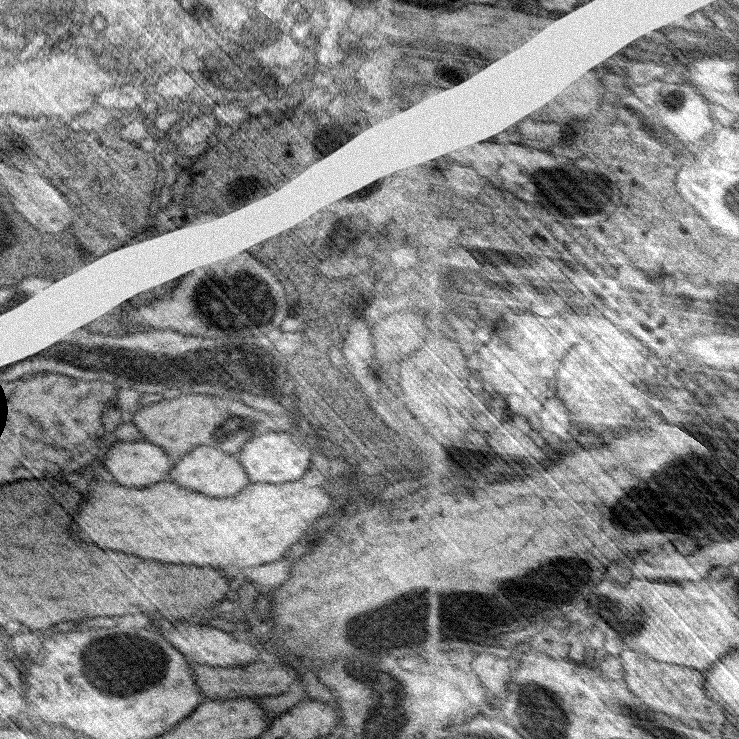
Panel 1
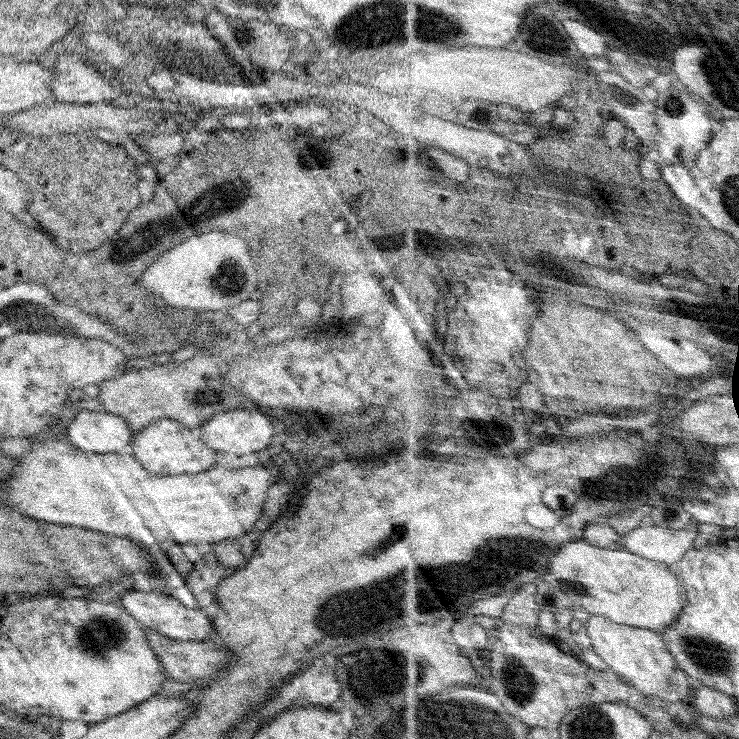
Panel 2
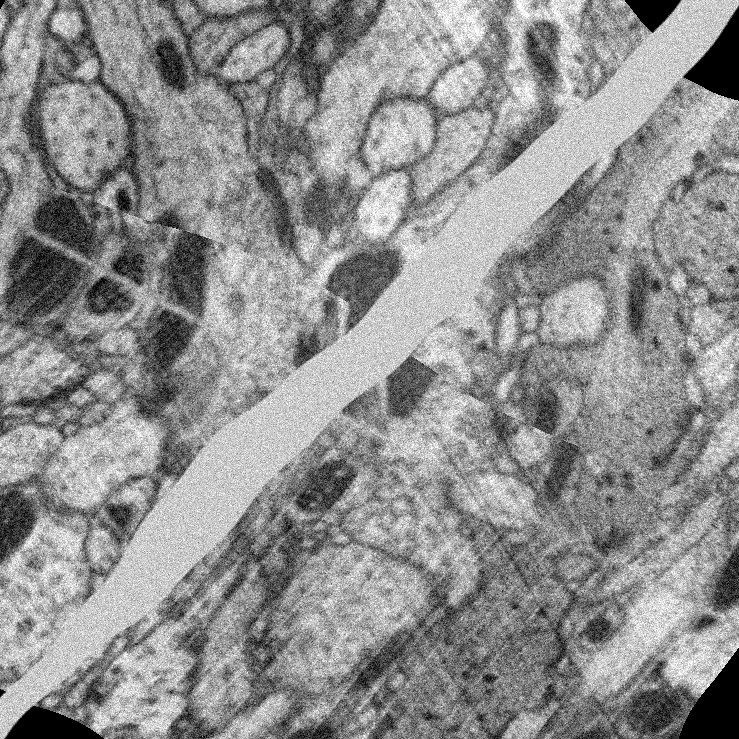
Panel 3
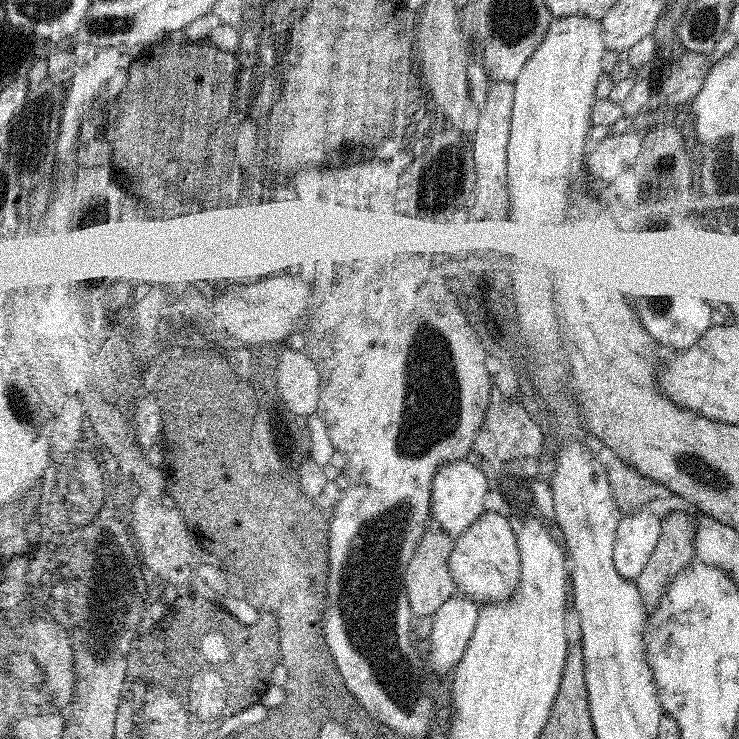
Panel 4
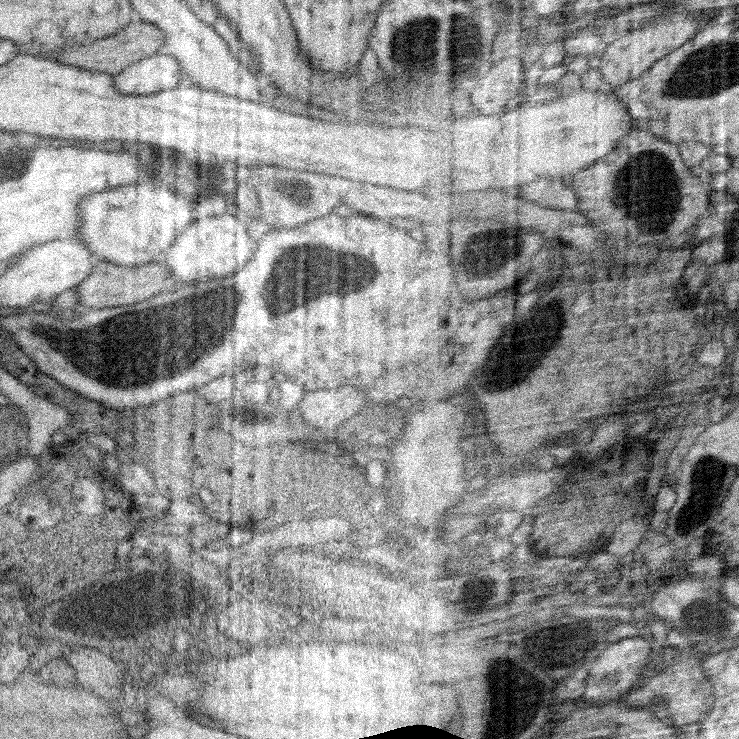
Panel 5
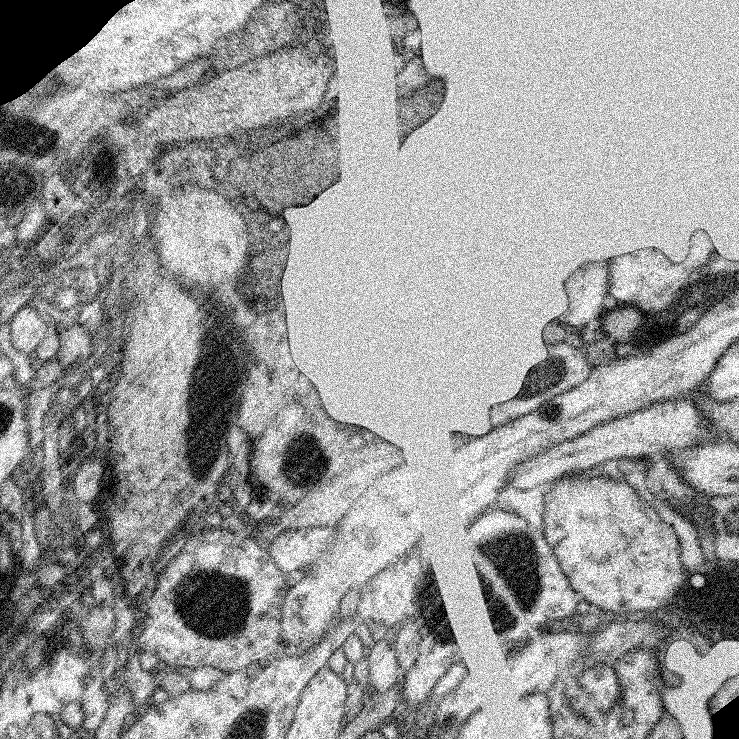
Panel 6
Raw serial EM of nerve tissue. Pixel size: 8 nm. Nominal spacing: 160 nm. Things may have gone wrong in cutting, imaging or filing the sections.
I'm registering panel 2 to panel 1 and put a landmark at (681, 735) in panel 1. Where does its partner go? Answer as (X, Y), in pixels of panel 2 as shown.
(655, 700)

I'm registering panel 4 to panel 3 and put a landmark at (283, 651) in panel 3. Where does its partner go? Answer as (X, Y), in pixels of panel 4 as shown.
(371, 12)

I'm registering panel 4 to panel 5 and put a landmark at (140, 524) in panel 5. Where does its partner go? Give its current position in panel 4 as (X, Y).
(190, 597)

